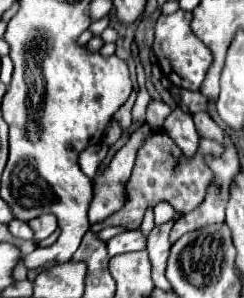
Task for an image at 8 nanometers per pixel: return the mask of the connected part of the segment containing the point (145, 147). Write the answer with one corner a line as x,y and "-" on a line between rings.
163,129
155,131
149,137
145,137
143,145
137,151
137,159
135,159
135,167
131,171
131,177
127,181
127,189
125,189
127,201
125,201
125,205
117,213
113,213
113,217
107,217
107,219
93,224
90,230
97,233
109,226
139,229
145,211
149,207
155,207
159,201
167,201
179,213
193,211
197,205
203,203
203,197
207,195
207,185
211,185
211,177
215,177
211,173
211,169
203,163
203,157
207,153
221,155
223,153
223,145
217,143
217,141
213,141
213,139
203,139
201,137
197,153
193,157
187,157
175,145
175,141
169,137
169,133
163,131

